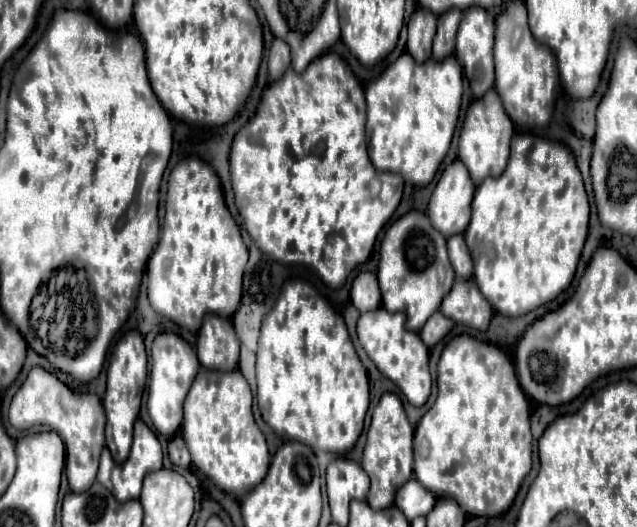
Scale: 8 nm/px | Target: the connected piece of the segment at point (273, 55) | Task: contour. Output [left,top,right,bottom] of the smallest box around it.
[269,39,289,79]

